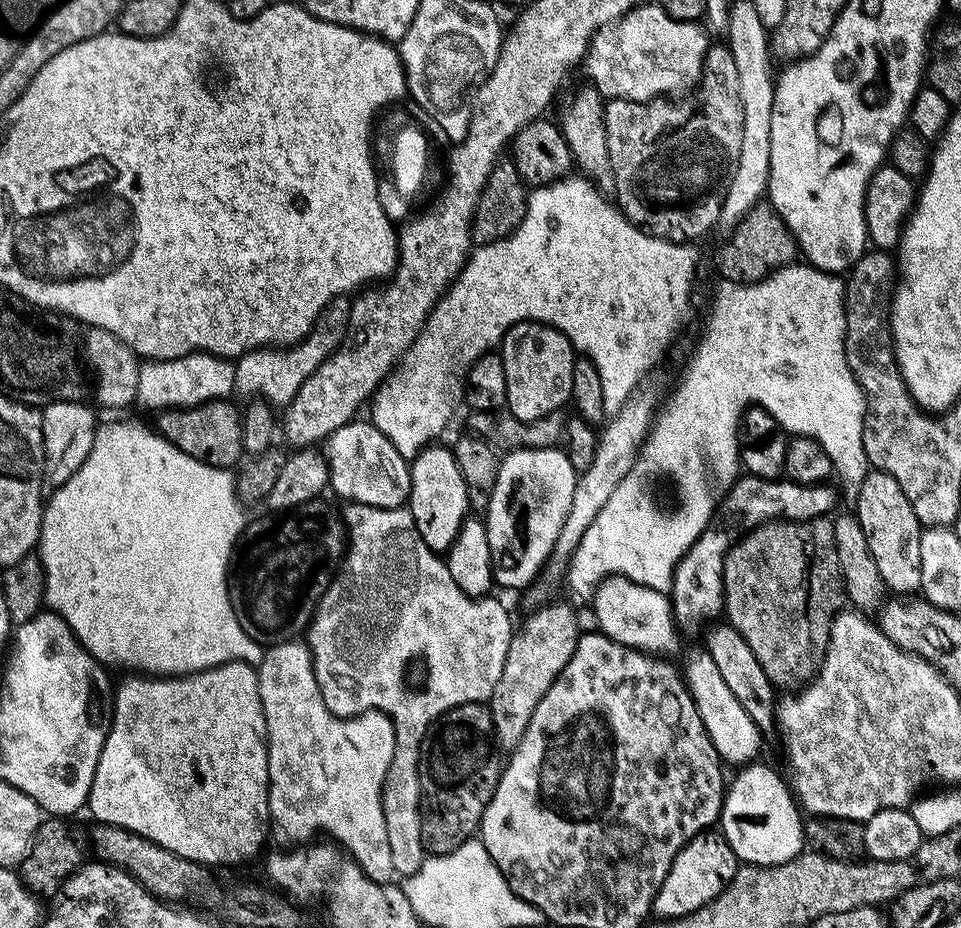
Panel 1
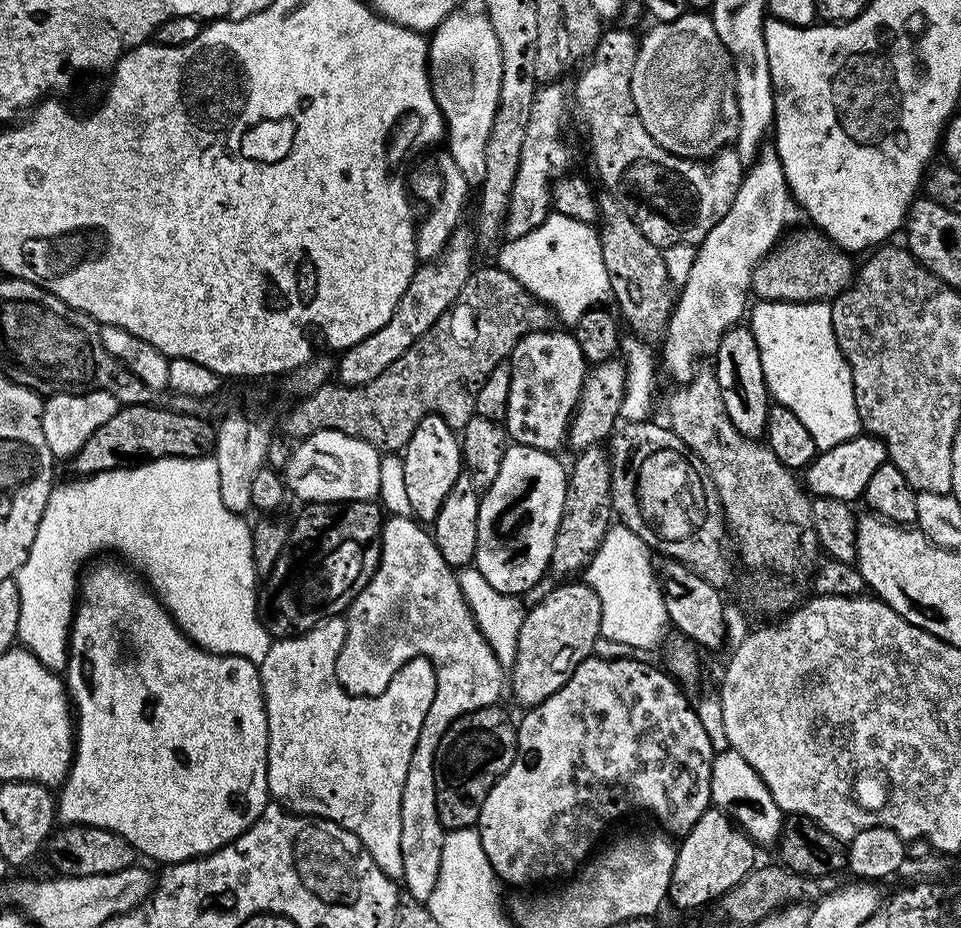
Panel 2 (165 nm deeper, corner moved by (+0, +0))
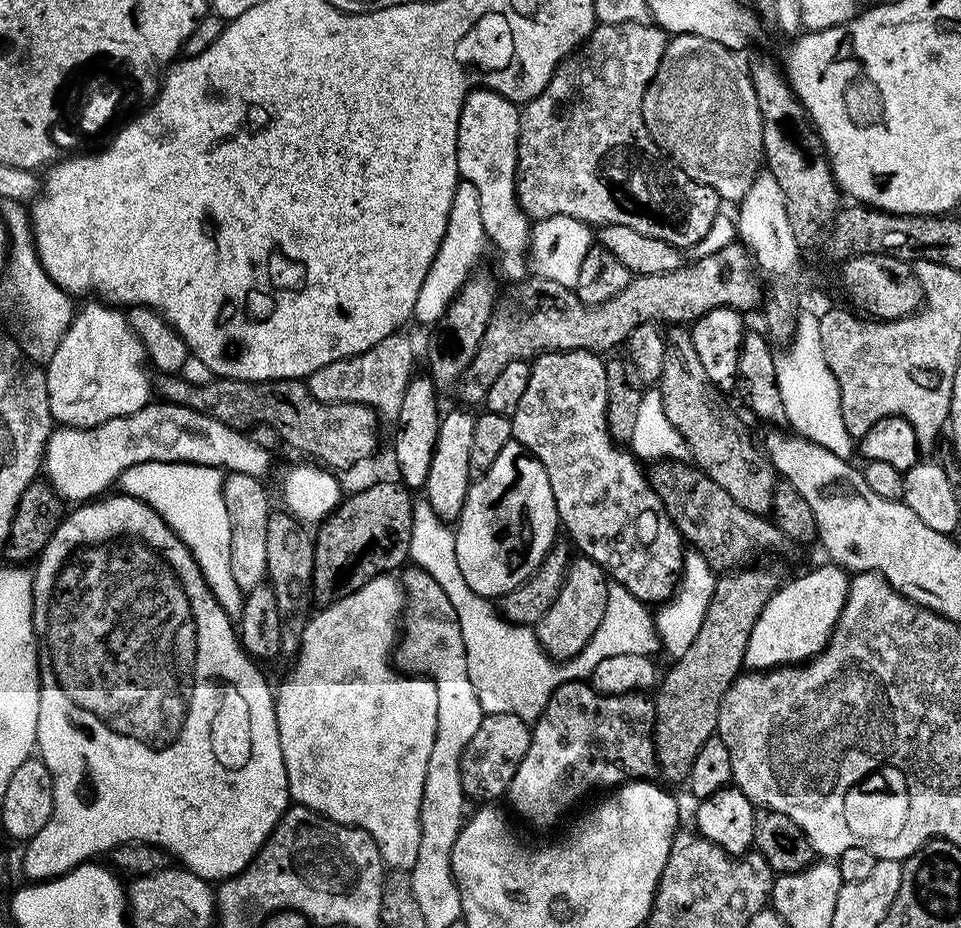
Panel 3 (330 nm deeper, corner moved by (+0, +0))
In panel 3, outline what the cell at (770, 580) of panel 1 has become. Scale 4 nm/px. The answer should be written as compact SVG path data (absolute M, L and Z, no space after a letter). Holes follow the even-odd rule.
M676 328L667 333L665 346L665 364L658 383L658 391L662 394L662 406L666 410L666 418L670 418L670 426L678 430L684 439L687 455L694 461L695 467L705 472L738 506L751 512L768 514L772 511L774 494L778 487L776 468L767 455L759 447L752 445L752 440L732 420L727 420L716 409L712 396L708 393L710 381L702 366L702 358L698 358L698 350L694 350L691 331Z

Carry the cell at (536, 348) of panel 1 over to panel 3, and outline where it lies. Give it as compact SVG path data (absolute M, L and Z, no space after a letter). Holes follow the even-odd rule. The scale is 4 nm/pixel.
M541 352L531 361L530 383L526 385L526 391L522 393L522 399L518 402L518 410L514 410L512 417L512 438L517 444L521 444L531 456L538 458L546 470L546 478L550 478L550 490L554 490L554 506L556 518L561 529L568 531L567 539L574 545L575 551L581 557L593 560L602 570L608 573L615 583L621 584L634 596L647 606L660 606L665 601L673 599L680 587L681 572L686 555L686 541L680 532L672 525L664 503L658 498L648 480L647 471L642 467L641 461L633 456L627 447L621 446L612 439L608 423L606 422L606 394L608 383L606 382L607 363L594 352Z

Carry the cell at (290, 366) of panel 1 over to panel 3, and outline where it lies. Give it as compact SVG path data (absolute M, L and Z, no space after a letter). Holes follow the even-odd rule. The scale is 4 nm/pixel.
M228 472L224 476L222 498L226 502L226 514L230 514L230 571L240 591L261 587L265 583L266 570L266 522L270 505L265 481L258 476Z

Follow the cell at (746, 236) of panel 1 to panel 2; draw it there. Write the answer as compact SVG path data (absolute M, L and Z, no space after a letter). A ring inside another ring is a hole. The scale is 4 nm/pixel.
M812 226L807 227L797 232L789 231L766 255L760 257L752 271L750 289L757 301L777 300L791 304L815 300L831 302L850 287L854 279L853 257L833 244L823 232Z

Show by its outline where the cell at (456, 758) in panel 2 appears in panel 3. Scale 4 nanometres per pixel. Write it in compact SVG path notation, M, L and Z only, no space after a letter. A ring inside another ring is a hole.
M485 714L482 726L478 726L474 738L466 742L460 759L460 778L462 790L469 801L496 802L505 795L514 778L514 770L518 770L518 762L526 758L526 750L530 750L532 730L529 721L518 718L518 714Z

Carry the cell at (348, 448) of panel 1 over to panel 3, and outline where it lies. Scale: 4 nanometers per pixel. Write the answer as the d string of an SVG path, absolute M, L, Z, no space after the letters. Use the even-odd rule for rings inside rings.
M150 402L142 406L142 410L134 410L134 414L126 414L122 418L110 418L110 422L102 422L93 428L57 427L44 448L42 472L43 475L48 475L47 483L61 500L88 502L105 493L108 490L106 488L111 484L113 487L119 481L120 475L130 470L130 466L138 466L146 462L201 464L228 472L264 478L272 468L272 459L274 459L273 453L262 450L262 446L257 446L247 431L226 426L226 422L218 422L218 418L210 418L204 412L190 410L181 404Z

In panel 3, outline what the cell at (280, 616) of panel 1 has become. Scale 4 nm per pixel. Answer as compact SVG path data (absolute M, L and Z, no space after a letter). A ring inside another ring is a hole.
M399 479L380 480L352 497L341 499L340 505L331 514L320 521L314 532L314 578L312 579L313 601L317 605L327 606L358 591L366 582L379 576L387 576L405 567L410 550L410 534L414 526L414 496Z

